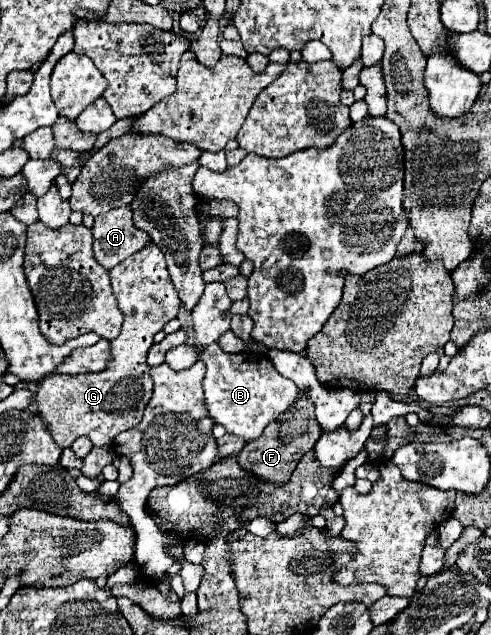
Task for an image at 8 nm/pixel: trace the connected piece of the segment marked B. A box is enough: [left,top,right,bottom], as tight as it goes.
[192,282,298,442]

